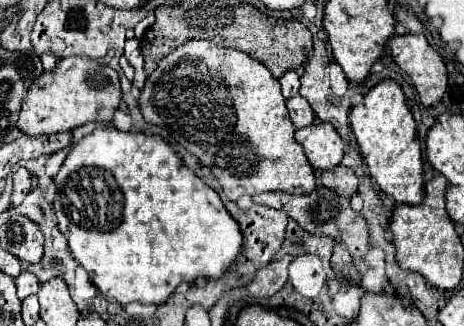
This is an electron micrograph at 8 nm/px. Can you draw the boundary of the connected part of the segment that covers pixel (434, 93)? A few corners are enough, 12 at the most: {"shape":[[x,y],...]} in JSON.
{"shape":[[423,34],[393,36],[387,48],[423,106],[447,90],[441,56]]}

